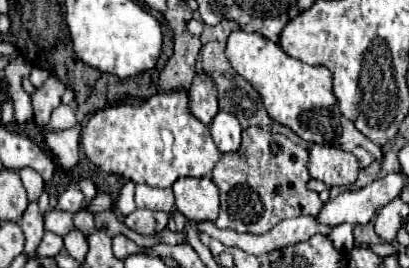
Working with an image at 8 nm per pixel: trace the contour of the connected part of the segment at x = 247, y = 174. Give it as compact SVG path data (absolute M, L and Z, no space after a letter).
M257 126L243 130L241 148L223 154L211 174L221 192L221 212L215 226L231 228L235 232L265 234L281 220L319 214L323 202L317 192L307 188L307 182L311 180L307 160L309 152L281 134L269 134Z

